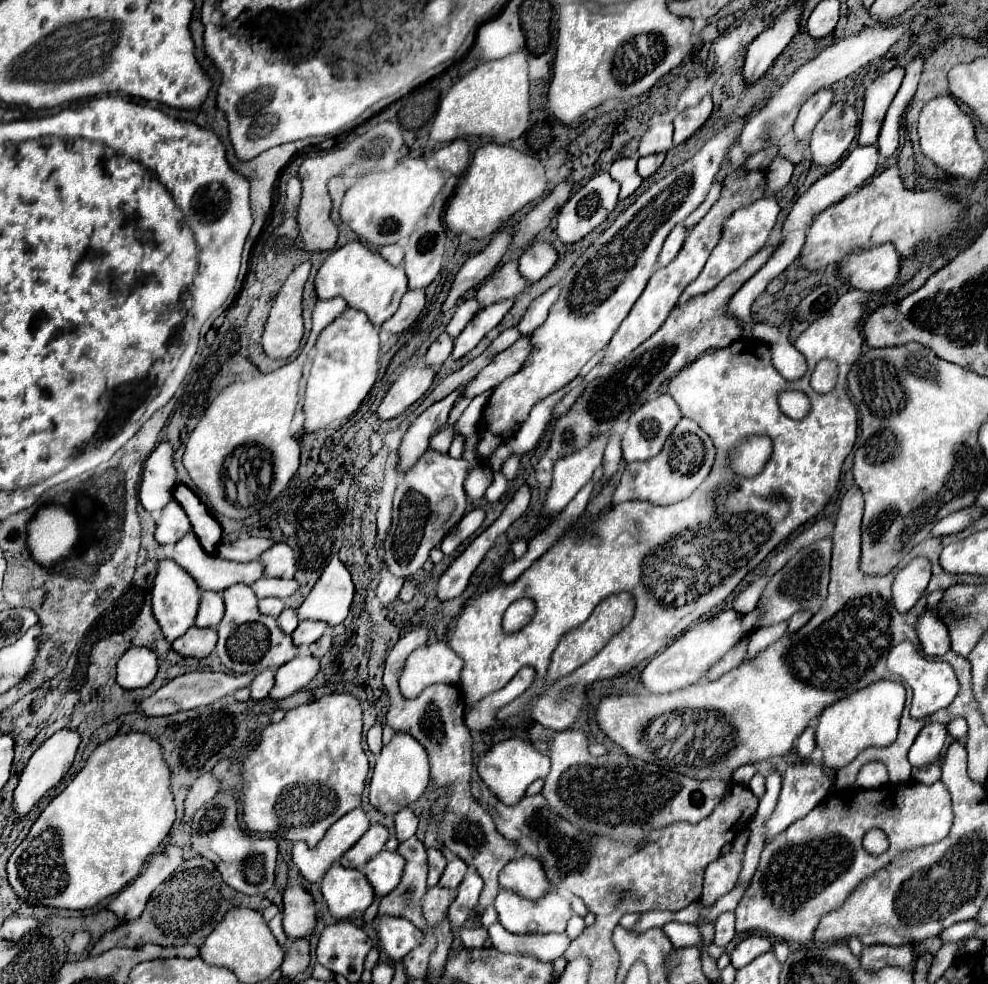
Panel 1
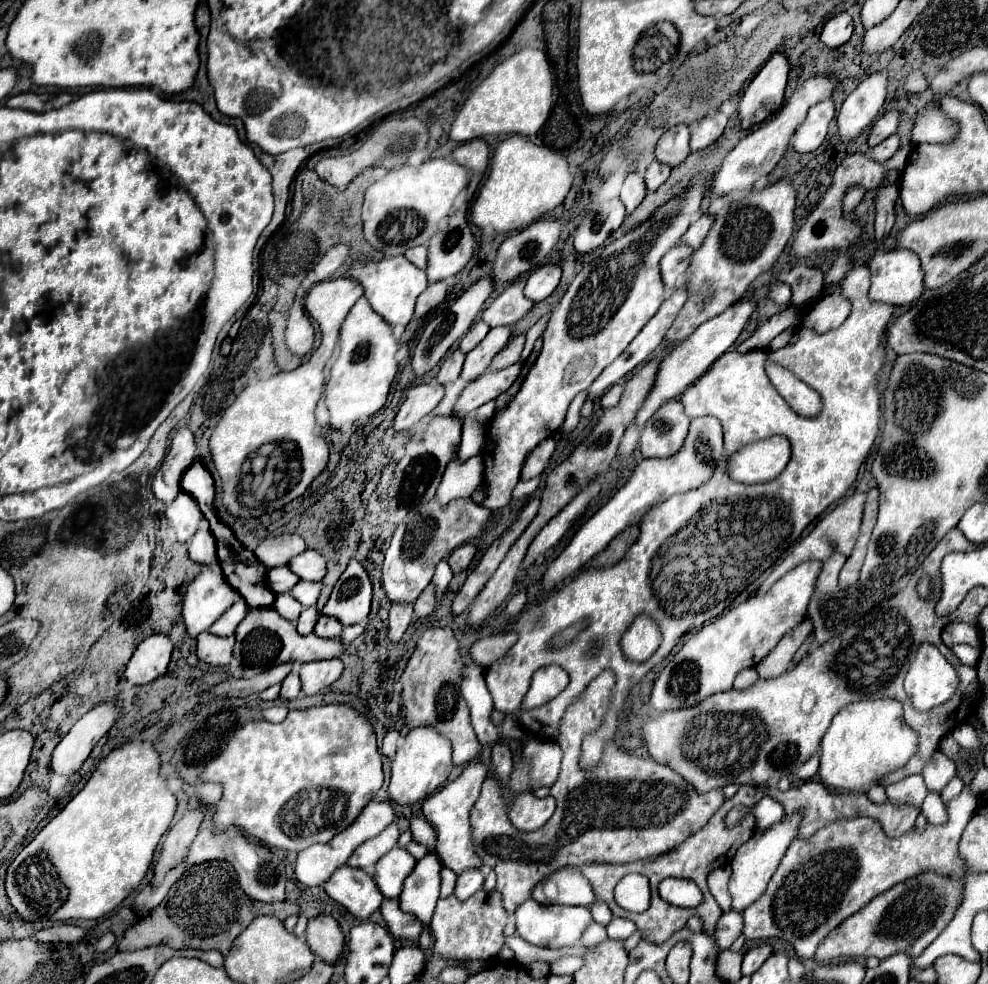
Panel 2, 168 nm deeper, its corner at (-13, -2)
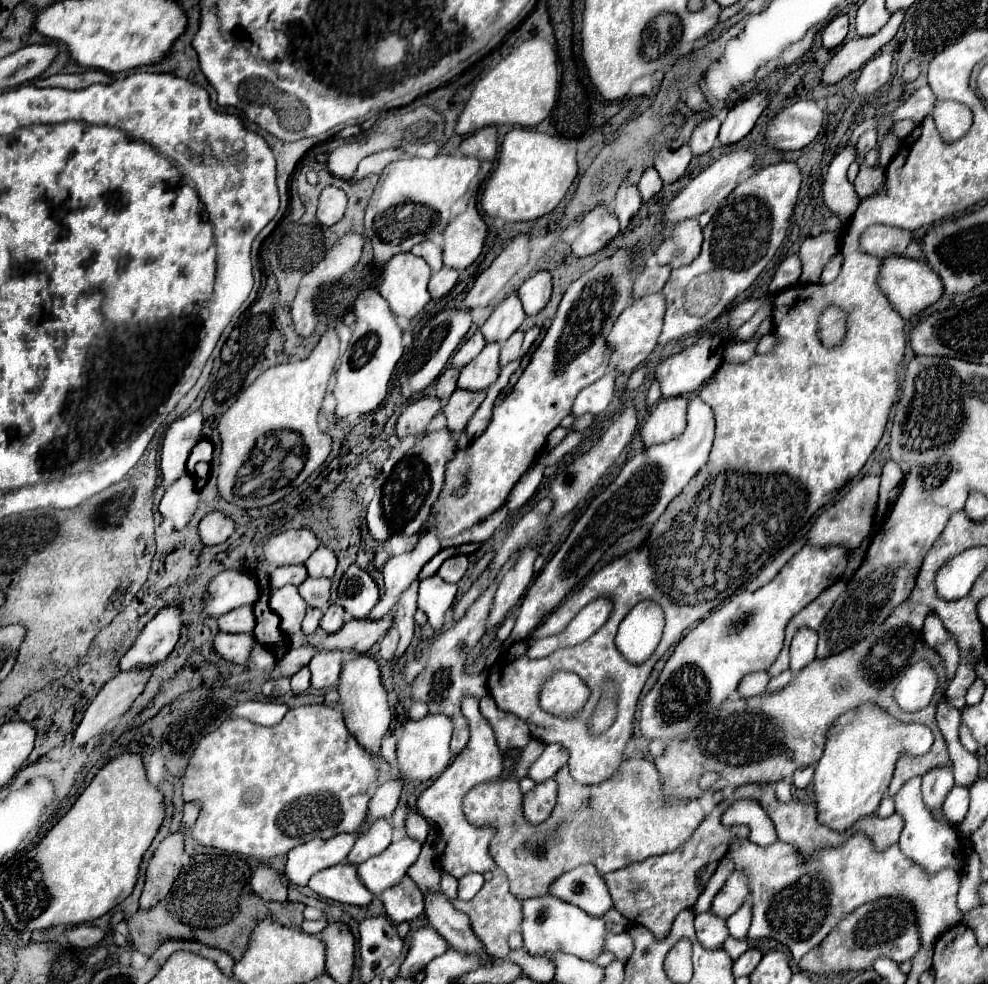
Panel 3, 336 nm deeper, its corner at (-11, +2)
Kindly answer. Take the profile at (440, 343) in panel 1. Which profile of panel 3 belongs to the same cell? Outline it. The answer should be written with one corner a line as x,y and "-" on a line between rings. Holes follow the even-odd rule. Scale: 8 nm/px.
448,366
440,376
438,376
438,380
436,380
436,396
440,398
440,400
446,400
454,390
456,390
456,382
458,382
458,374
460,374
460,370
458,368
454,368
454,366

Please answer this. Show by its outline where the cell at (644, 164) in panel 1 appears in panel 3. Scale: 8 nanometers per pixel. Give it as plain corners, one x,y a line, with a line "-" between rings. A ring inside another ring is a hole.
654,166
646,168
640,182
638,182
638,190
642,200
650,200
654,194
658,194
662,188
662,178
658,176
658,170

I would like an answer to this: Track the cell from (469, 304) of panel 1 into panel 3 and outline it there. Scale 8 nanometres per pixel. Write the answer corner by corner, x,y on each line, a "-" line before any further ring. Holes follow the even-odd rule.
474,332
474,334
458,348
458,352
456,352
454,358
452,358
452,364
454,364
456,368
466,366
472,358
476,358
476,356
480,354
482,346
486,346
486,340
484,340
482,332

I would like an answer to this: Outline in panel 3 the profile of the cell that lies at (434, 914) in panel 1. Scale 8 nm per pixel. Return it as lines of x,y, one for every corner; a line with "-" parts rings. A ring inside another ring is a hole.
494,870
494,878
490,882
484,882
484,888
468,902
462,900
452,900
452,906
458,912
464,912
470,918
470,926
476,934
476,938
482,942
484,950
494,956
494,958
506,958
510,948
506,944
506,938
510,932
516,932
520,928
520,920
522,920
522,902
518,902
510,890
508,890
508,880
504,876
502,870

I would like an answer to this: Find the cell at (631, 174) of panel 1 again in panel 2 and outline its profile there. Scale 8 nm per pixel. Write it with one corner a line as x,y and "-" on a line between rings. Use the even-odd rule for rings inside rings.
638,172
628,174
622,184
622,192
620,192
620,200
626,206
626,214
632,214
644,200
644,196
646,196
646,184
644,184
642,174

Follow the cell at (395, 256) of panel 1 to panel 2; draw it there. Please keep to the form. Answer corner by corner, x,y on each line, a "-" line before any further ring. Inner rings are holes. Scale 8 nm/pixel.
416,246
416,248
410,248
406,254
404,254
412,264
416,264
418,268
426,268
426,256
428,256
428,248
426,246

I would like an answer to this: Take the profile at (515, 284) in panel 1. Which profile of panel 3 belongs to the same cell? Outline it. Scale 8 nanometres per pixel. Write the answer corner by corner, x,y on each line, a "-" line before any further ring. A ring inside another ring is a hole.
510,294
508,298
504,298
494,312
490,314
490,318
482,324
480,332
484,334
486,342
506,342
510,338
512,332
518,330
518,326
522,324
522,320
526,318
522,302
518,300
518,294

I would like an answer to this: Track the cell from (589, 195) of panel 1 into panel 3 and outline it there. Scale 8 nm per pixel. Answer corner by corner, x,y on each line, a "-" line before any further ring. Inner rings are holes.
598,204
582,220
582,234
572,242
574,256
590,256
602,250
618,234
618,218
610,206

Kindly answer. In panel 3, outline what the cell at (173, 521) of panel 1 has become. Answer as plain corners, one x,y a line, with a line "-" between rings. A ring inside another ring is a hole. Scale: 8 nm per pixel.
184,474
166,490
158,508
160,508
160,514
172,520
174,528
180,530
190,522
192,514
196,512
198,500
200,500
200,494
194,490
194,478
190,474

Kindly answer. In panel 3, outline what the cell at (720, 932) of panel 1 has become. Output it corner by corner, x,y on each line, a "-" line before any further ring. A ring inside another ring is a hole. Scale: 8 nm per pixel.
714,912
698,914
694,926
696,926
696,936
704,948
720,948
724,940
730,936
726,918
714,916

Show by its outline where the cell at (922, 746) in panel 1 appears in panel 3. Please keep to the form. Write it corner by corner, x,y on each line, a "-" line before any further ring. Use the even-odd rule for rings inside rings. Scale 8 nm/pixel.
938,766
934,770
928,770
922,776
924,804
930,810
942,806
942,802
944,802
944,798
952,786
954,786
954,776
952,776
952,770
948,766

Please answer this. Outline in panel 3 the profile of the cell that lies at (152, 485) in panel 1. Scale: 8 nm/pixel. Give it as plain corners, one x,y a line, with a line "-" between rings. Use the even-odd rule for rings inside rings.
200,410
178,418
170,424
164,444
162,444
162,486
168,488
178,480
182,474
186,474
186,460
190,450
196,442
200,442
200,430
202,430
202,414

